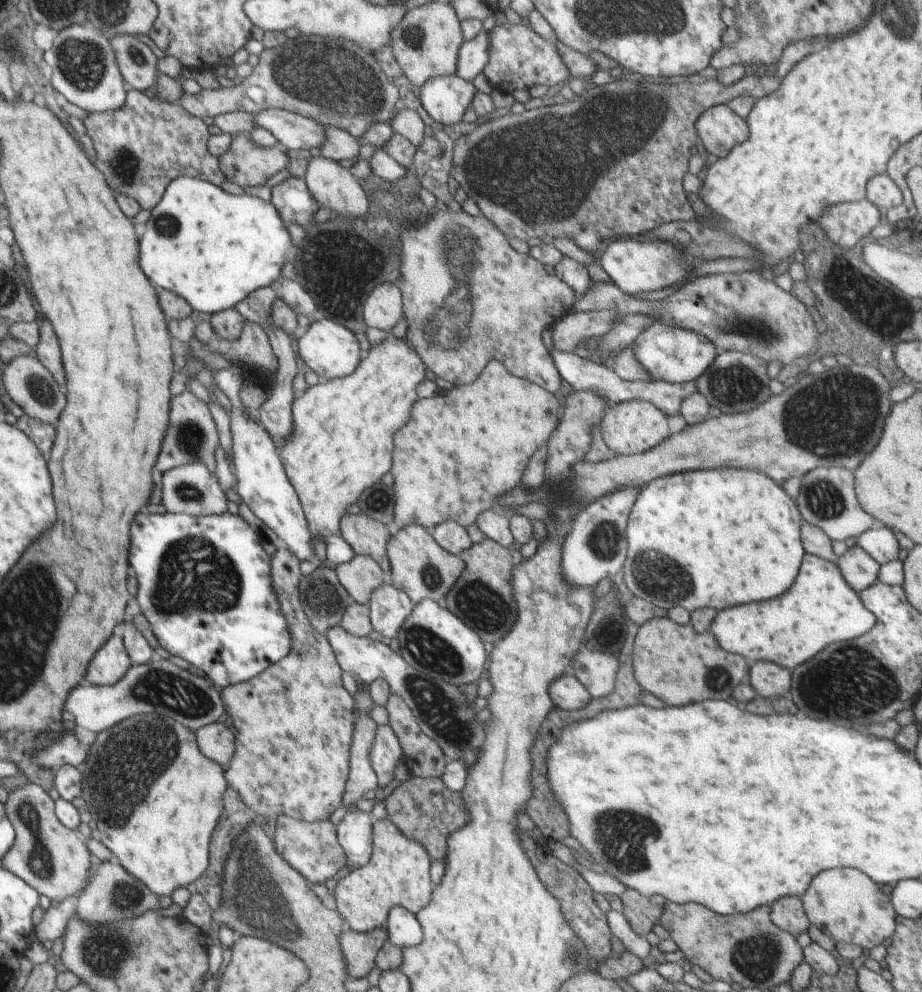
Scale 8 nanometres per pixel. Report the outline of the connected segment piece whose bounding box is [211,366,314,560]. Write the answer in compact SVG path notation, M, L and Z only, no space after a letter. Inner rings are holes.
M233 366L211 371L214 384L227 396L231 406L227 409L230 418L230 432L232 434L232 452L234 472L237 480L235 491L243 502L286 546L297 559L308 560L314 556L313 540L308 522L302 510L302 505L296 490L288 480L276 442L259 422L250 417L246 407L240 399L240 388L244 379Z

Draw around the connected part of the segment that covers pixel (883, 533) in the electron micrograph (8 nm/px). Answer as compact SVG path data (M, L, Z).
M875 523L858 537L857 545L864 548L879 565L898 559L900 545L892 529Z

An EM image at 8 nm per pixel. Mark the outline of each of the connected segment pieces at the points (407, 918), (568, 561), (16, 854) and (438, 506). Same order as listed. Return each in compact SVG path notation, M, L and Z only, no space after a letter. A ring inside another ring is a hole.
M403 906L390 909L387 922L388 941L398 948L418 946L423 939L423 928L418 922L417 915Z
M618 488L594 500L575 516L562 546L562 576L574 588L592 588L600 581L612 579L627 565L626 526L628 516L641 489Z
M27 783L9 792L4 808L14 827L15 841L2 866L54 902L62 902L82 890L90 870L90 852L85 839L54 816L54 800L38 785Z
M489 362L484 367L484 372L480 374L480 378L472 384L466 384L466 386L455 386L452 390L445 392L439 392L436 396L430 396L430 398L419 398L414 402L412 410L410 410L410 418L408 422L396 430L394 434L394 452L392 458L392 468L390 473L394 477L393 489L395 492L394 505L394 525L393 529L401 529L408 524L418 524L423 526L425 529L431 531L438 526L441 522L447 520L453 520L458 522L460 526L467 527L475 522L480 513L490 509L498 508L498 500L508 494L510 490L514 490L516 485L522 480L524 471L529 468L529 460L544 446L546 440L550 438L550 434L554 432L556 424L558 424L558 412L560 412L560 401L555 393L544 390L541 386L536 383L530 382L529 380L522 379L516 375L508 372L507 367L502 366L500 362Z

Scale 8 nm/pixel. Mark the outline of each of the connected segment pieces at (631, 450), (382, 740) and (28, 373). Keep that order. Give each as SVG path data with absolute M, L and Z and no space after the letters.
M642 399L622 401L610 406L600 421L600 428L604 442L615 451L616 455L620 456L648 452L664 440L668 440L672 434L668 426L667 415L652 402Z
M378 725L376 738L370 748L370 762L378 777L378 789L394 780L398 762L403 758L403 750L390 725Z
M35 354L18 356L16 360L8 364L2 368L2 382L10 398L24 410L24 415L54 427L56 420L60 420L60 415L67 405L65 389L56 382L54 375L39 361Z

